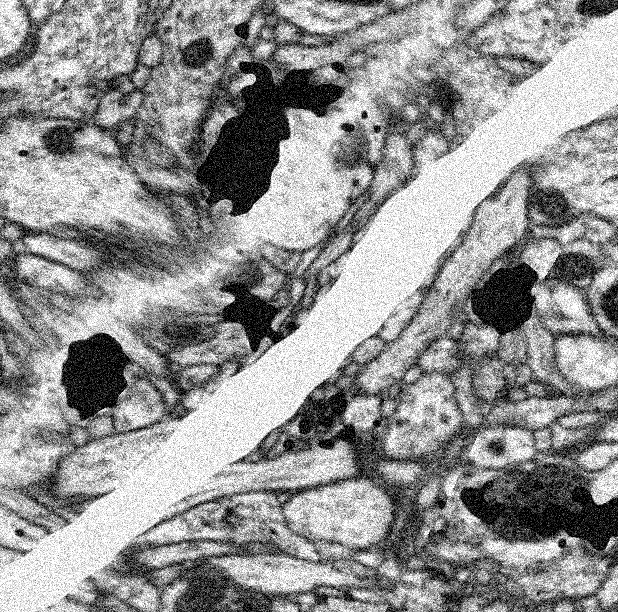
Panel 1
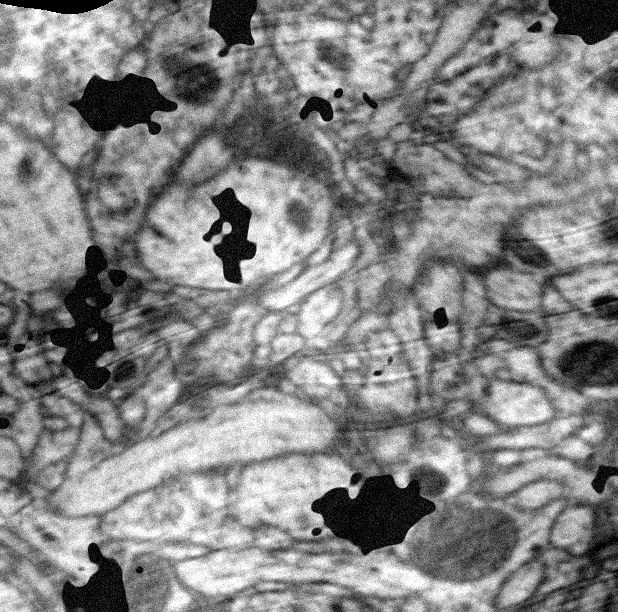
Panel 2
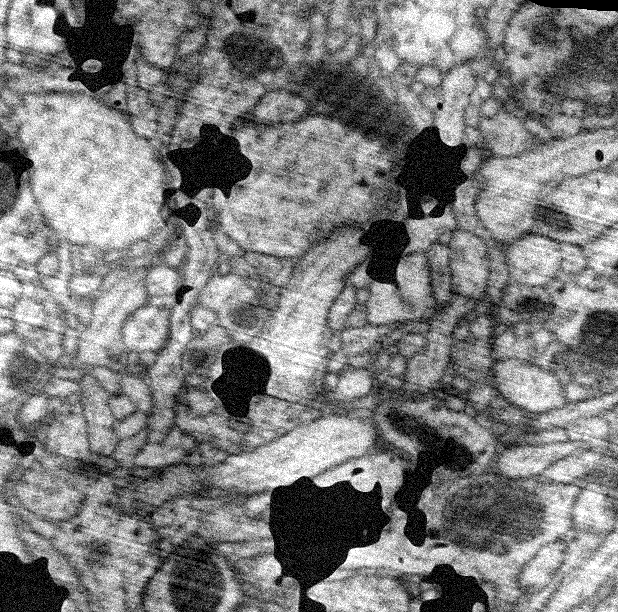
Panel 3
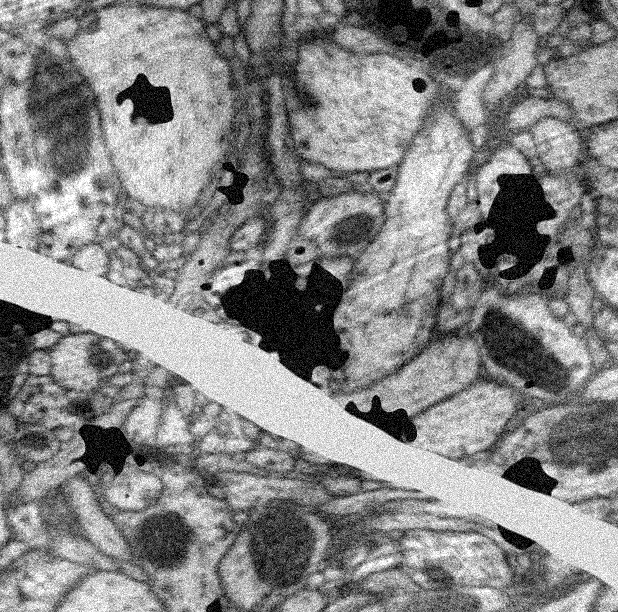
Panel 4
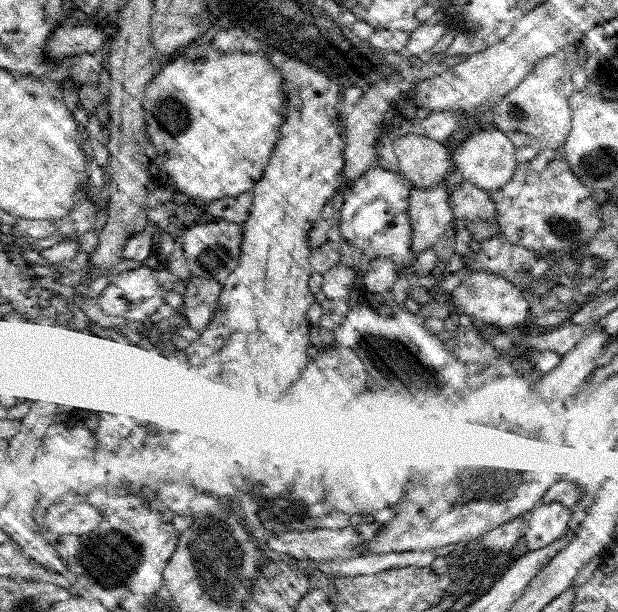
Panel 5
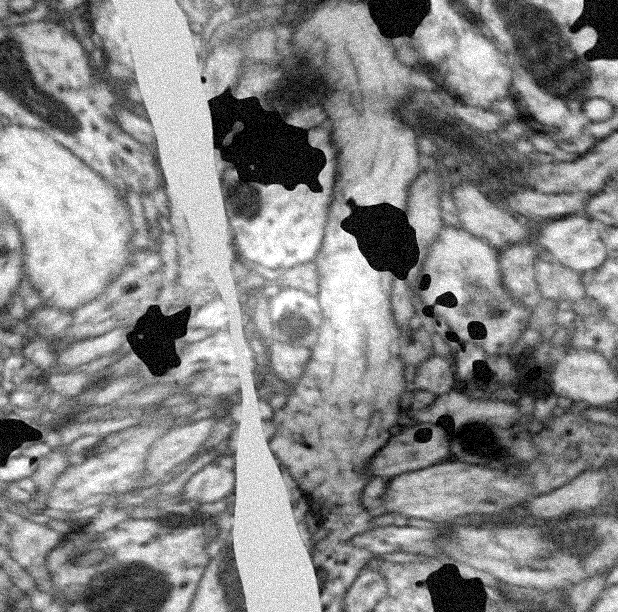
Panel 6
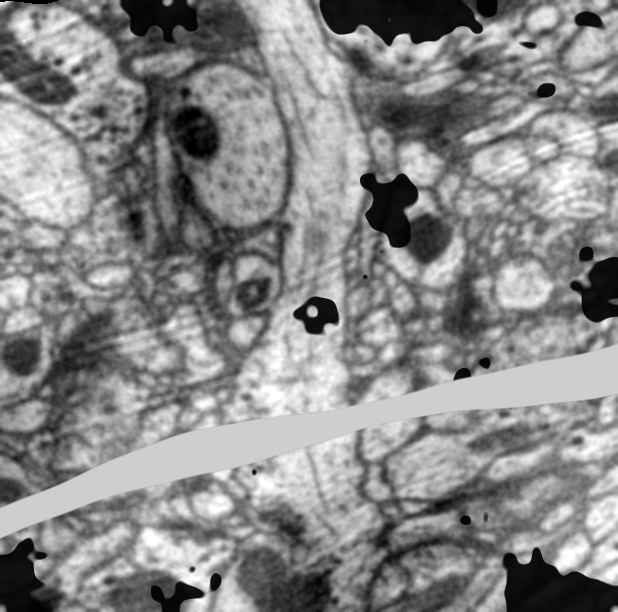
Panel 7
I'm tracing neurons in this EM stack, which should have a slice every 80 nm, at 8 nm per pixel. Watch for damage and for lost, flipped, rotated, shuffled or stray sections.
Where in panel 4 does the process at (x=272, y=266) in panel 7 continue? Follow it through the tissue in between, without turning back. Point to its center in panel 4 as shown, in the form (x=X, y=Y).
(x=350, y=219)

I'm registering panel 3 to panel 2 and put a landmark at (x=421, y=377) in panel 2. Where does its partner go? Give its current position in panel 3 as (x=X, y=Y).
(x=447, y=366)

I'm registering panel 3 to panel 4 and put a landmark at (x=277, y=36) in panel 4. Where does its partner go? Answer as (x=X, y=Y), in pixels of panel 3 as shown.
(x=198, y=120)

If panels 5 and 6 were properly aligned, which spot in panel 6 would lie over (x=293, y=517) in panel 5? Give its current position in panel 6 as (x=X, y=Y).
(x=340, y=518)

